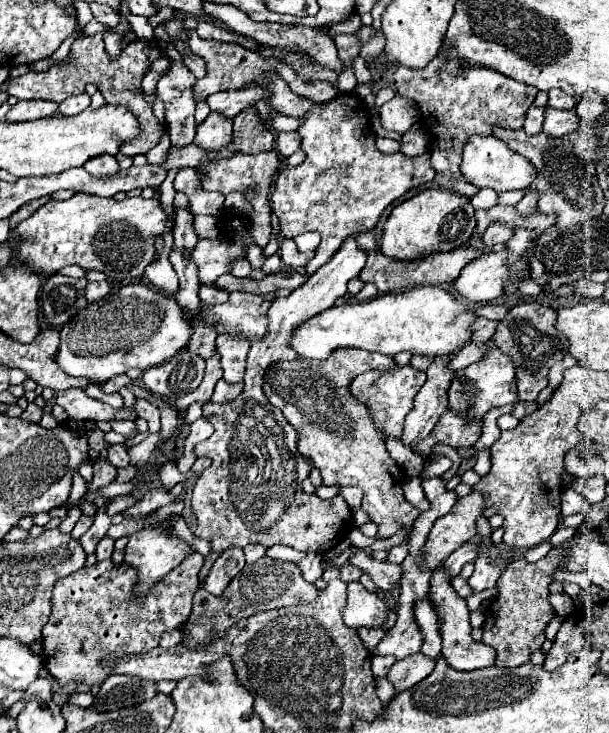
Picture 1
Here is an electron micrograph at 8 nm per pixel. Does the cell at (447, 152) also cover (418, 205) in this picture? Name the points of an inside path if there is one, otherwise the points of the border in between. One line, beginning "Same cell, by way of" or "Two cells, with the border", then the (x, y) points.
Two cells, with the border (439, 188), (449, 192), (454, 192), (455, 194), (460, 194), (461, 196), (467, 196), (467, 198), (470, 199)

